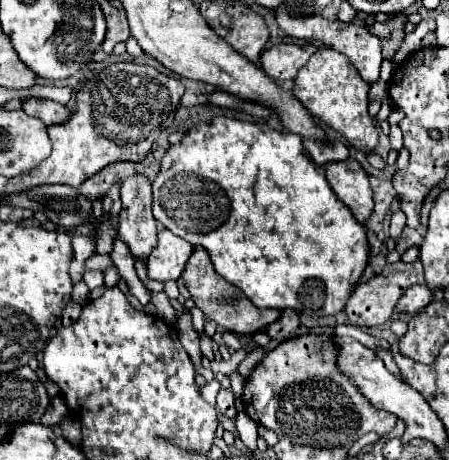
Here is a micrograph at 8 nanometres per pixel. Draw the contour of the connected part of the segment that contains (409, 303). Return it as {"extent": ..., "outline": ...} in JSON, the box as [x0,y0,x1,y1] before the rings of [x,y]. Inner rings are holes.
{"extent":[397,286,433,312],"outline":[[[411,286],[397,302],[399,312],[417,312],[423,310],[433,298],[433,292],[429,286]]]}

